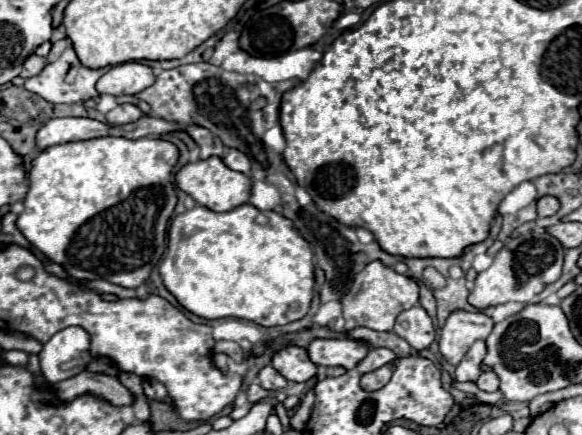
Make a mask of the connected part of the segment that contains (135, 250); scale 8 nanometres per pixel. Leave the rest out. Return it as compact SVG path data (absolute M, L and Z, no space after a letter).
M99 137L53 145L37 155L29 171L31 187L25 195L25 209L17 219L19 231L45 257L59 263L75 279L103 279L121 287L139 287L149 279L151 269L165 251L167 225L177 205L177 191L171 171L179 161L179 149L165 139Z

